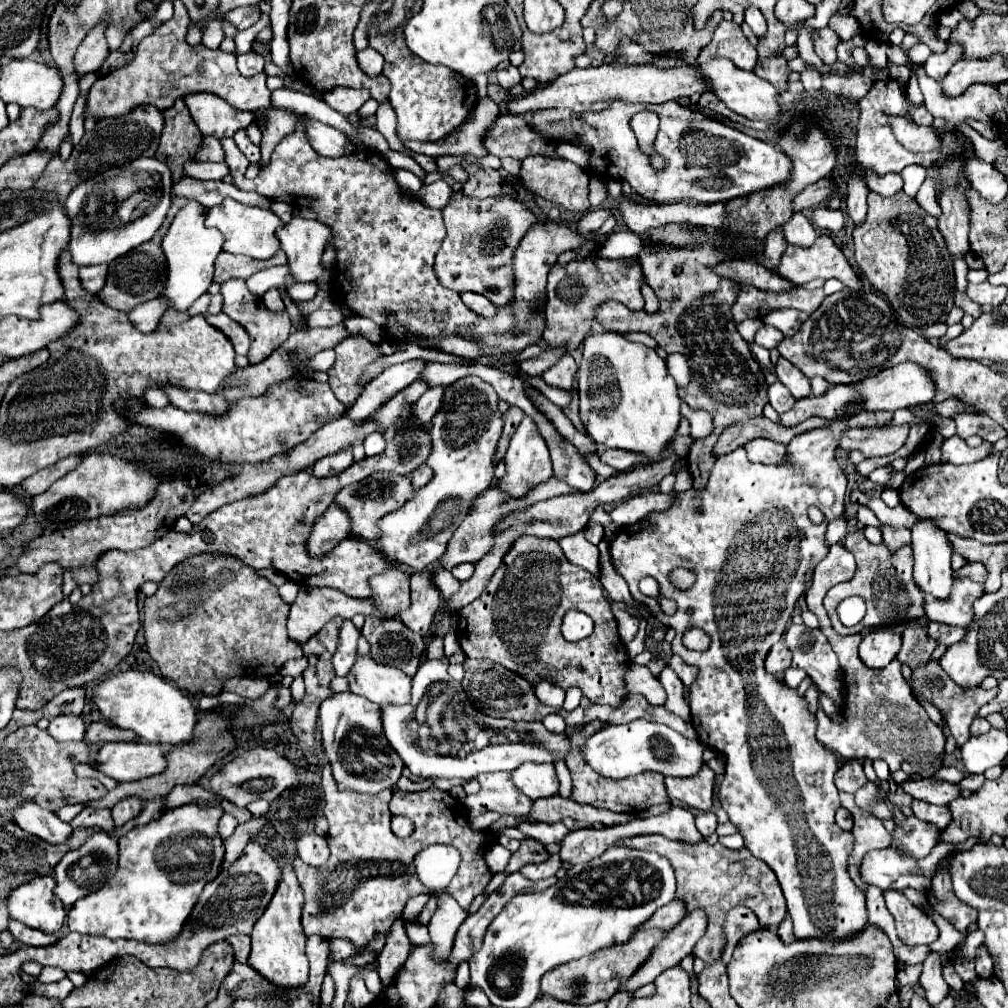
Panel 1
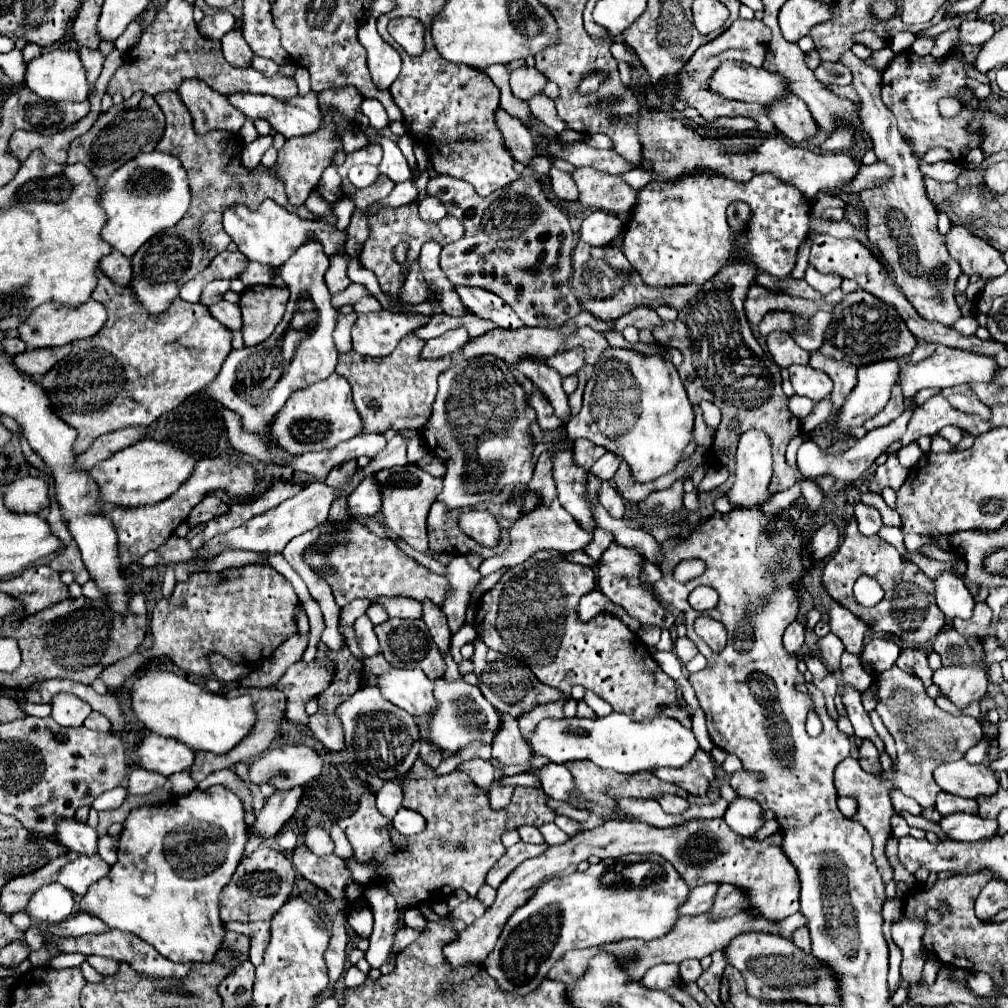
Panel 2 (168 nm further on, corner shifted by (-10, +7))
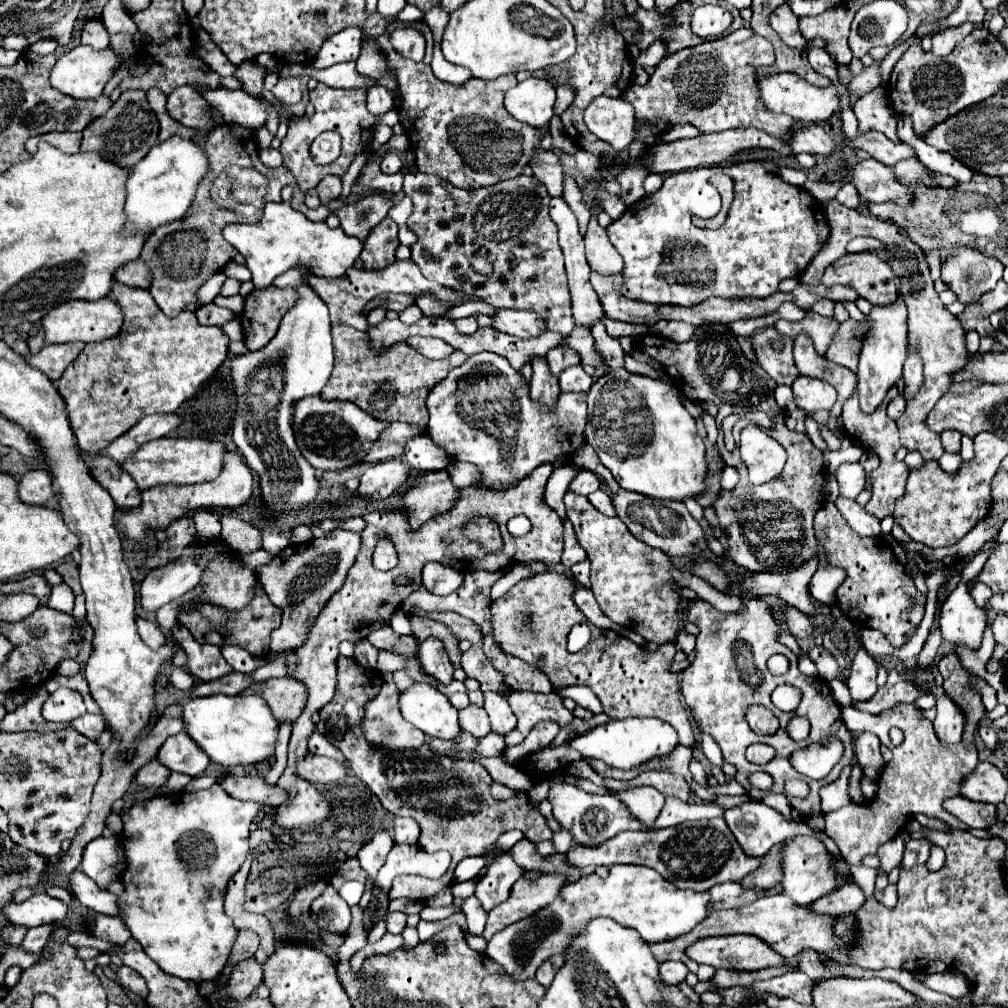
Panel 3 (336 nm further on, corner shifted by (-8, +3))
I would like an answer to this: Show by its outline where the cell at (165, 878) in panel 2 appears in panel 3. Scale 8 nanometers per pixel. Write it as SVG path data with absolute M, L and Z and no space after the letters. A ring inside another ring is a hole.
M213 784L209 790L199 790L199 792L179 792L173 794L173 798L169 796L157 796L153 800L147 802L139 802L133 804L125 814L123 814L123 832L121 832L121 844L125 850L125 860L127 866L123 870L121 876L121 884L123 884L123 894L119 896L119 918L127 924L127 930L131 932L131 936L143 946L143 950L147 952L147 956L151 960L155 960L161 970L165 970L167 974L185 978L185 980L193 980L193 982L203 982L203 980L213 980L225 966L229 952L231 952L231 944L235 940L237 930L233 928L233 922L225 916L223 912L223 900L225 900L225 892L227 892L227 884L233 878L233 874L241 868L247 852L249 852L249 824L255 820L255 816L259 814L261 806L255 802L239 802L231 796L227 796L227 792L219 786Z

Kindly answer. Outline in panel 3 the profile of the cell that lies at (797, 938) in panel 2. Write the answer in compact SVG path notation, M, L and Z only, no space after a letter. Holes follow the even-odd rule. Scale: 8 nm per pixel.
M815 950L799 952L799 970L805 972L811 980L821 980L823 976L827 976L825 964L819 960L819 954Z

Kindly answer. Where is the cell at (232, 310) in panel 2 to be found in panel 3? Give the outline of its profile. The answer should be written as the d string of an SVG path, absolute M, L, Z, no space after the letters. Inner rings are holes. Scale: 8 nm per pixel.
M205 304L195 314L197 314L199 324L203 324L203 326L223 326L237 318L235 312L231 312L227 308L219 308L215 304Z

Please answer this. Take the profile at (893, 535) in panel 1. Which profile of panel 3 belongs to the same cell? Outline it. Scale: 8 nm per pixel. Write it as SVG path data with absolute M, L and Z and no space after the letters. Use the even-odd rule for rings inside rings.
M977 582L977 584L973 584L973 586L969 586L969 592L971 592L971 596L973 596L973 600L975 600L975 604L977 606L985 606L985 602L991 598L991 588L989 586L985 586L985 584L981 584L981 582Z

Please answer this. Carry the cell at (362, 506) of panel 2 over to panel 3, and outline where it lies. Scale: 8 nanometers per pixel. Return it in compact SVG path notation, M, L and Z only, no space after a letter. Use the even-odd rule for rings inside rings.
M387 460L373 464L361 476L357 494L367 504L377 504L389 498L407 478L411 476L411 468L397 460Z

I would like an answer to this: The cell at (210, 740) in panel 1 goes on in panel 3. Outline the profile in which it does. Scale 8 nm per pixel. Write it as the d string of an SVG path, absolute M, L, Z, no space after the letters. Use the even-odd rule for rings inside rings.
M269 678L265 682L249 686L241 694L259 694L271 708L275 720L281 722L293 722L299 712L303 710L303 704L307 700L307 690L303 684L299 684L293 678Z

